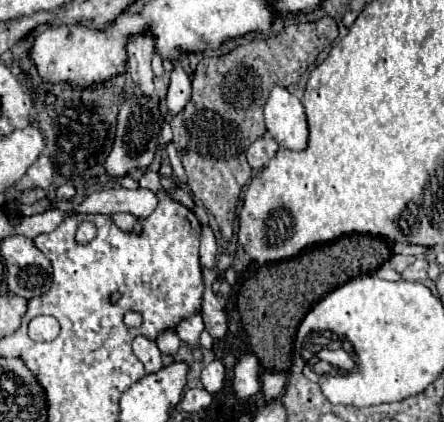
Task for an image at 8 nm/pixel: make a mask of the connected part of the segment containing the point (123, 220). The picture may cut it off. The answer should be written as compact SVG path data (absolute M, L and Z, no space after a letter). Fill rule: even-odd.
M116 213L112 219L114 219L114 225L116 225L118 229L122 229L122 231L136 231L136 229L140 229L138 217L134 217L134 215Z

